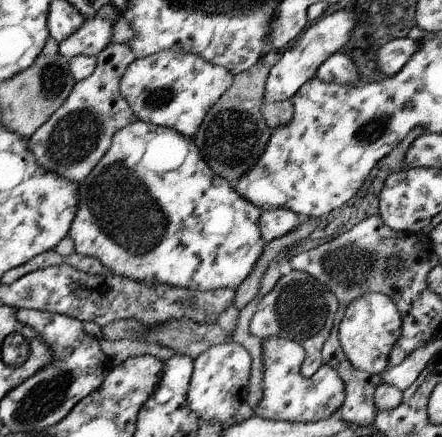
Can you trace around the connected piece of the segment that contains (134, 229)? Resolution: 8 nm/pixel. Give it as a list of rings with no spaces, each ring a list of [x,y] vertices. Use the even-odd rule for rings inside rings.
[[[137,119],[133,120],[114,136],[110,150],[103,155],[94,170],[82,180],[78,186],[78,191],[78,212],[75,215],[74,224],[70,228],[69,234],[69,238],[74,242],[75,253],[96,258],[111,273],[129,277],[134,281],[171,285],[175,288],[199,292],[219,289],[236,290],[237,287],[245,282],[251,271],[257,267],[258,260],[261,259],[268,243],[262,236],[261,225],[259,224],[259,217],[263,212],[262,208],[257,208],[243,198],[226,178],[219,176],[210,167],[210,163],[202,156],[201,149],[195,144],[192,137],[186,137],[174,128],[159,126]]]

